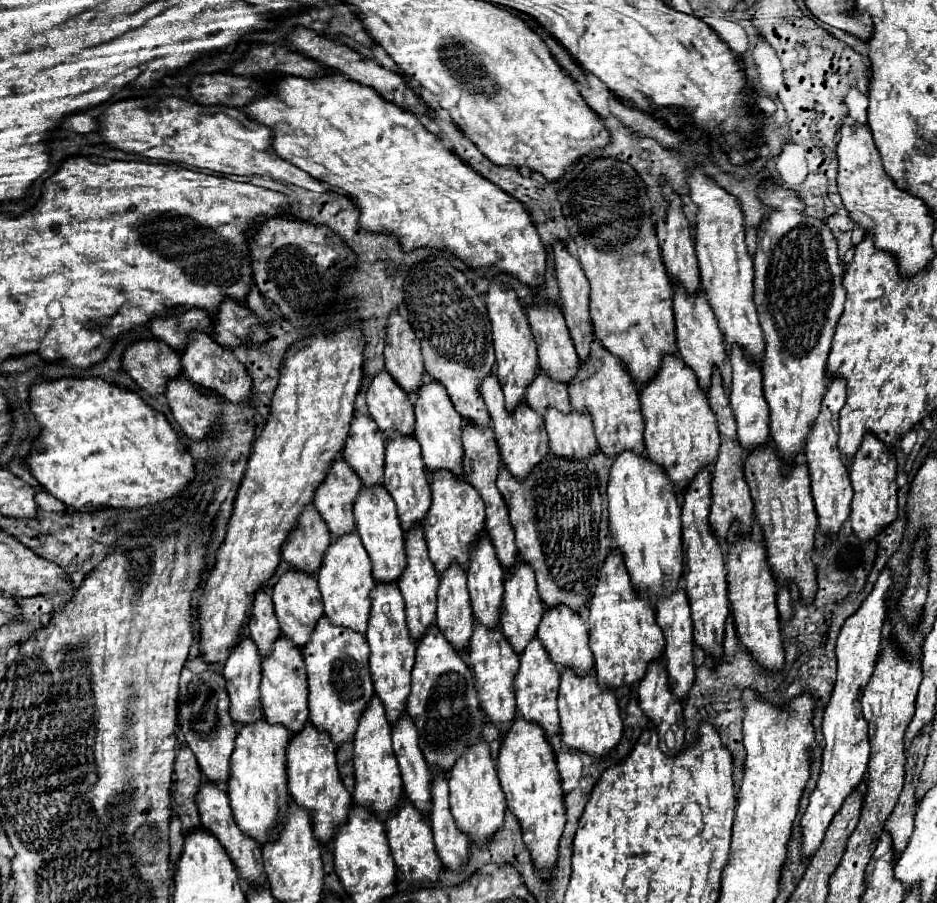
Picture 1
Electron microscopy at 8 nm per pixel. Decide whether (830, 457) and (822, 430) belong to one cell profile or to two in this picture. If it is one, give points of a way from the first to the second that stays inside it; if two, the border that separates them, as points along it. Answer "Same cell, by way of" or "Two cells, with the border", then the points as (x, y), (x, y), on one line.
Same cell, by way of (824, 445)

